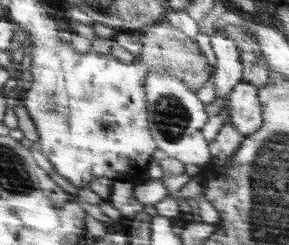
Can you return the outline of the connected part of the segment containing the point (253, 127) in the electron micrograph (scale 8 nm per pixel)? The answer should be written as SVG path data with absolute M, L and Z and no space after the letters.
M239 81L229 93L230 121L240 134L249 136L262 127L262 105L257 86Z

